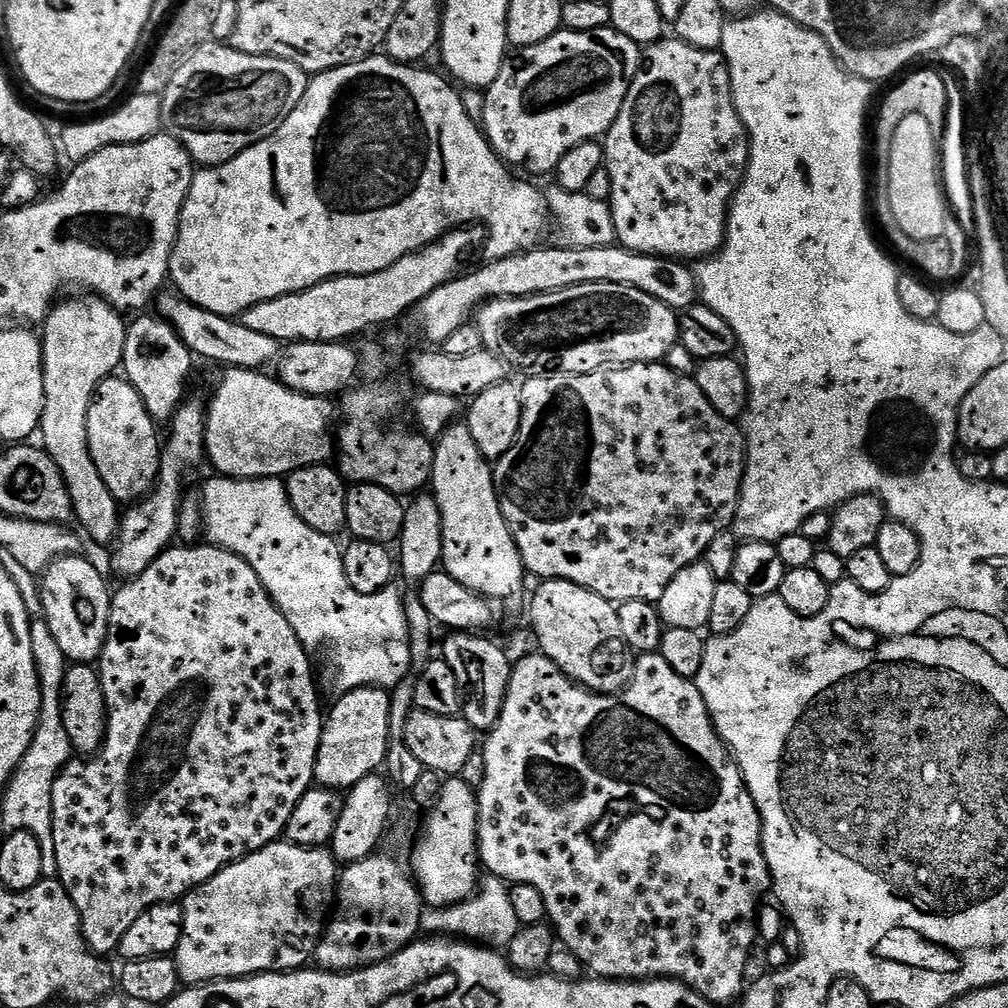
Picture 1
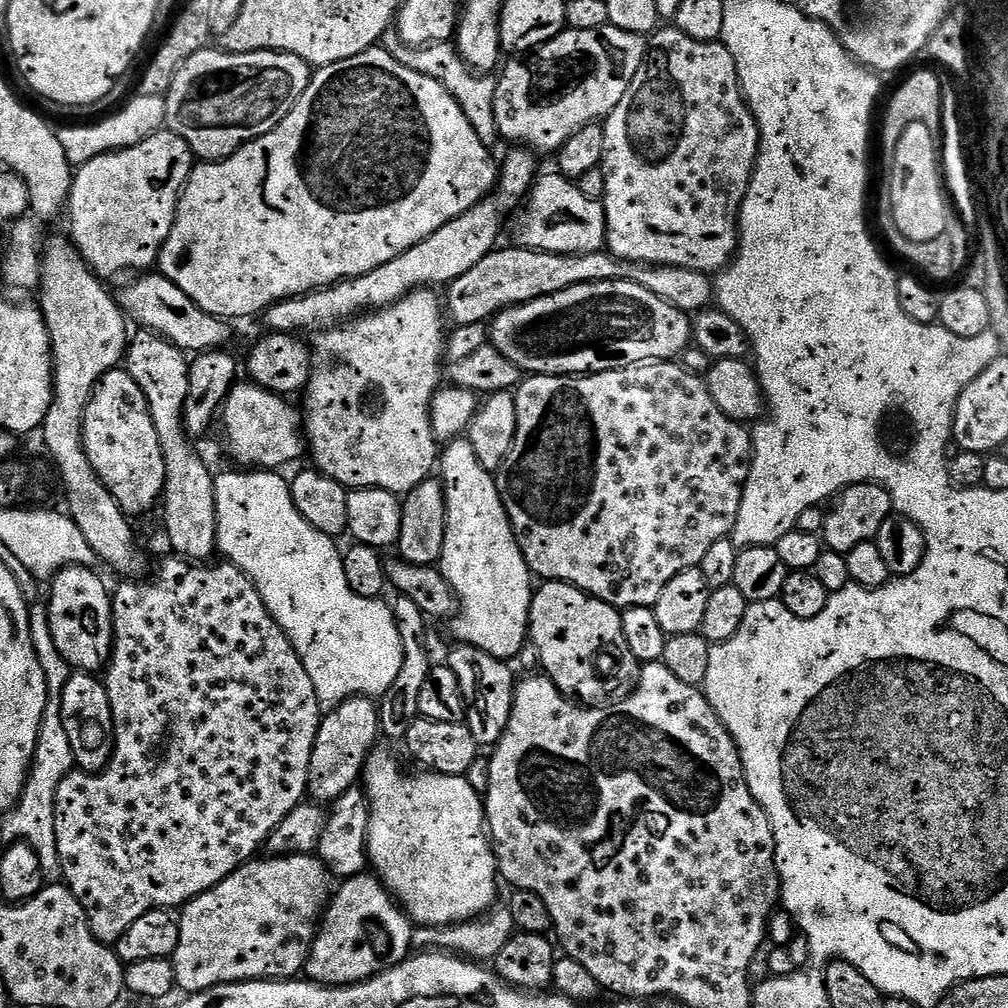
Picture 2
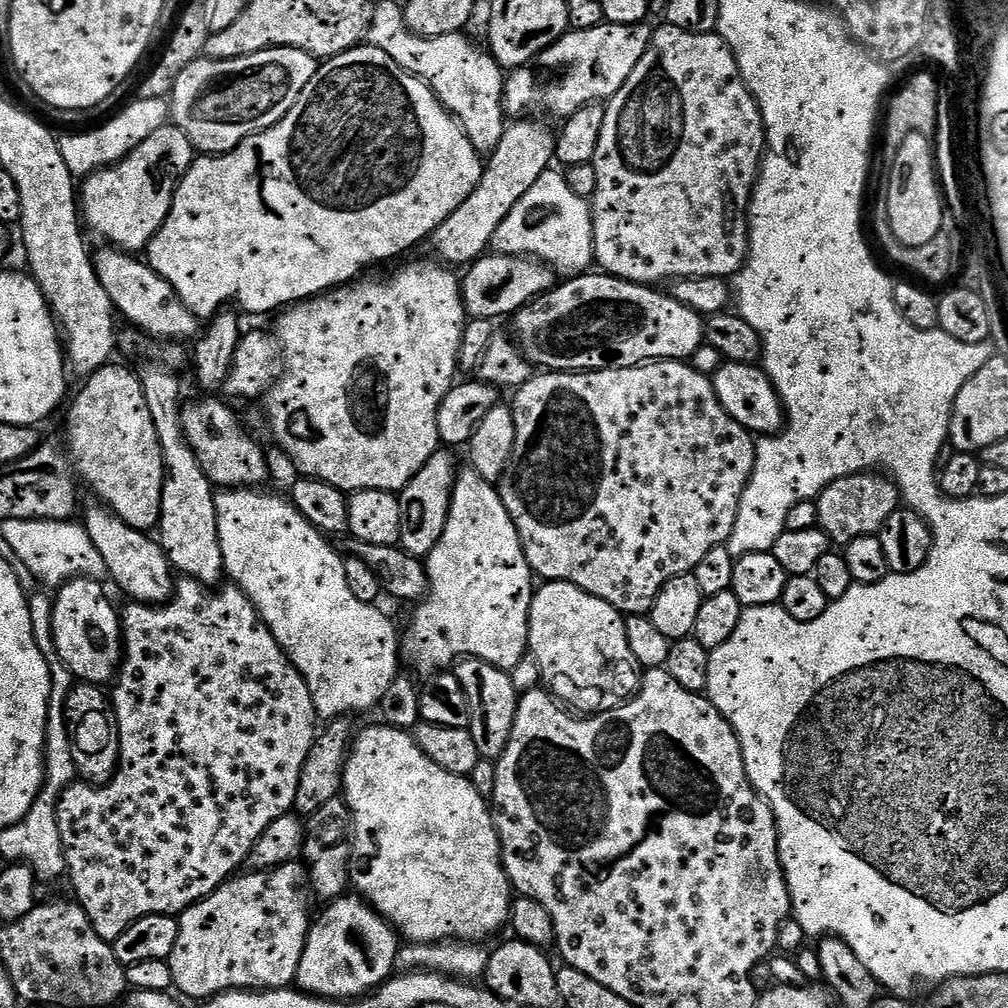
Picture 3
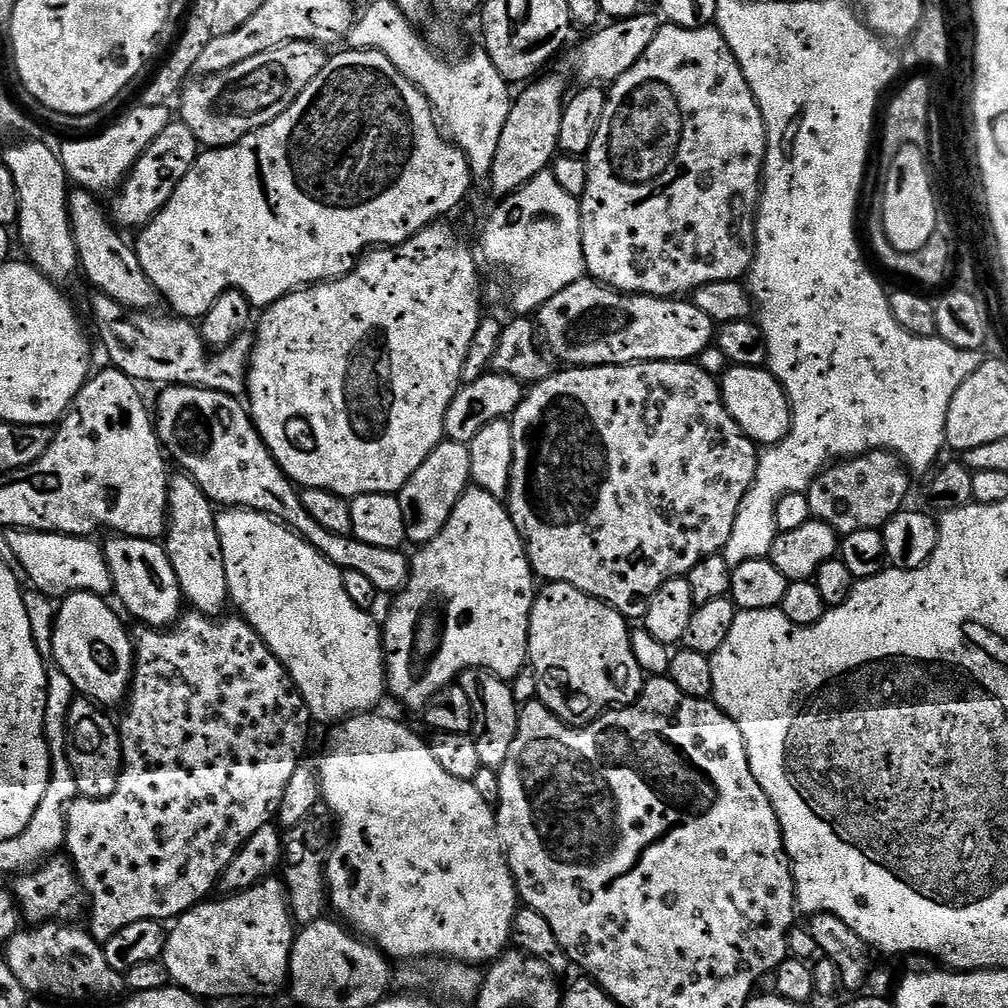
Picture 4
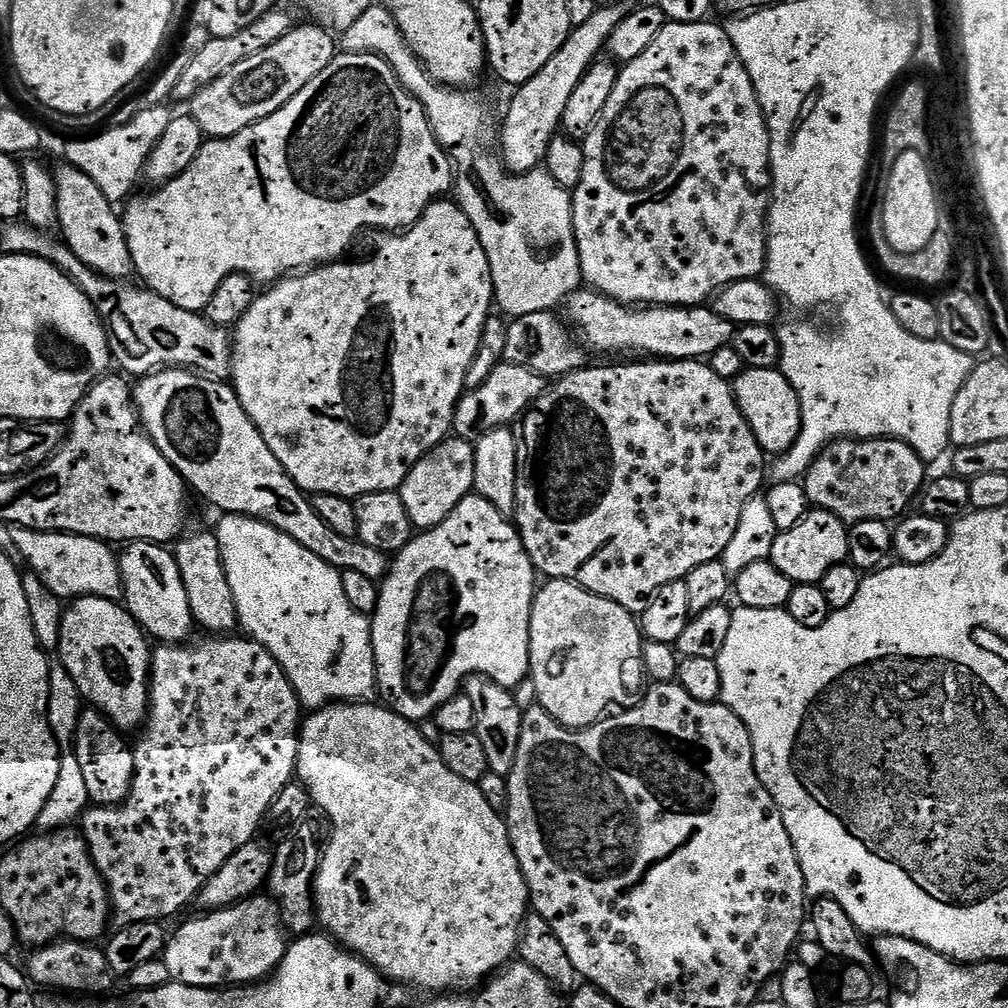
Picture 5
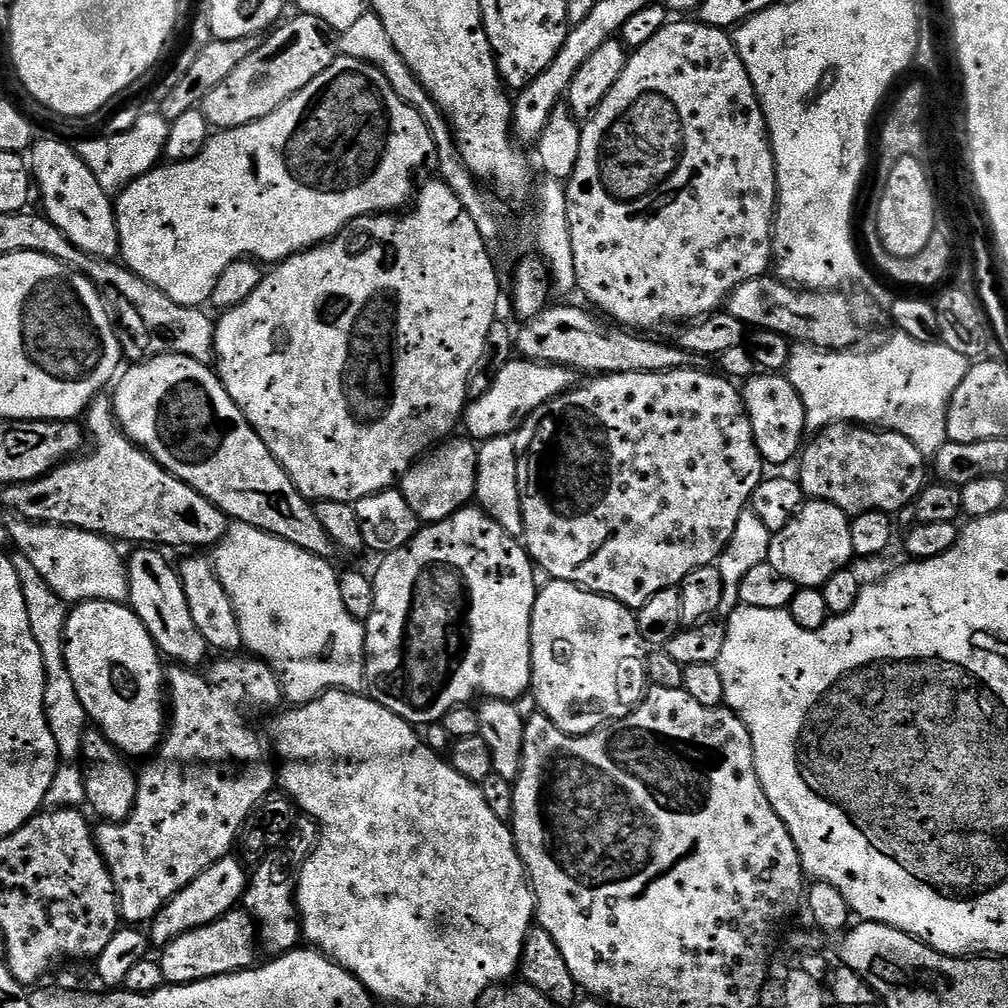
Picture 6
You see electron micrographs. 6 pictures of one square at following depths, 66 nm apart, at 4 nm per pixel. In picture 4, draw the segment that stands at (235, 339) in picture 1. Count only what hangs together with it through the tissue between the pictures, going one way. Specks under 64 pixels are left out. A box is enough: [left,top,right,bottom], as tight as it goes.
[68,187,162,310]

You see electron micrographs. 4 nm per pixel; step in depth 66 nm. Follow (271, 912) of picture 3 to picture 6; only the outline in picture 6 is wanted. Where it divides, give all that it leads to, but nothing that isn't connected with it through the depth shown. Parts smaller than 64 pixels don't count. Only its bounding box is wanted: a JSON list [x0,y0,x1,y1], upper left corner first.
[159,910,258,985]

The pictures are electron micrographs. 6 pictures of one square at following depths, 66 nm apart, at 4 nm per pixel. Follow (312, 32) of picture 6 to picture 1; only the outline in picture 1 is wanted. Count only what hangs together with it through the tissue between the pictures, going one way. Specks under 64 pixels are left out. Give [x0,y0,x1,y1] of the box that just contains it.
[160,42,309,168]

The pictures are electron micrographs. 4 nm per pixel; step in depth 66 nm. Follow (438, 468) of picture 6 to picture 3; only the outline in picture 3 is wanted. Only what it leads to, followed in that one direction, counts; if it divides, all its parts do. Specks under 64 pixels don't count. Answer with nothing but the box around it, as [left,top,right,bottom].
[399,448,458,559]

